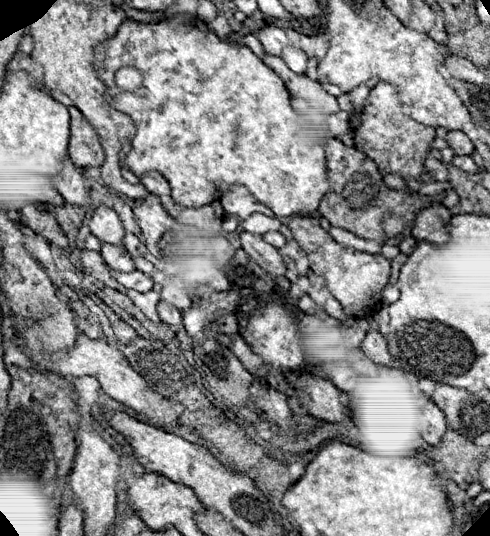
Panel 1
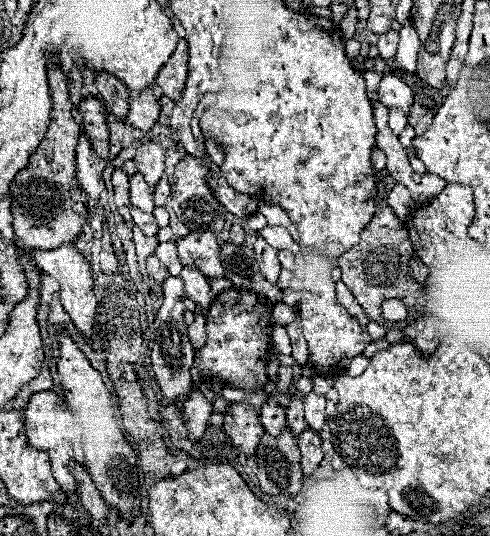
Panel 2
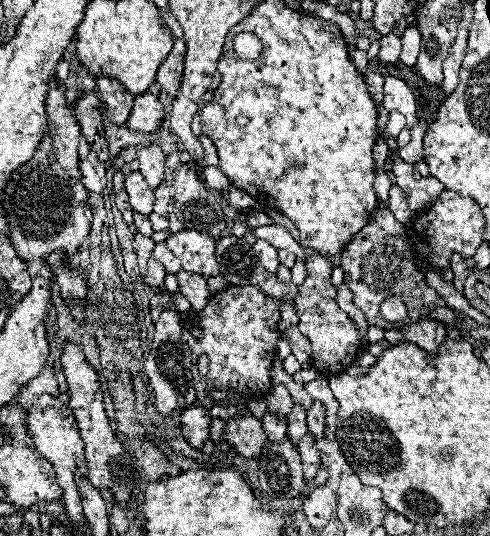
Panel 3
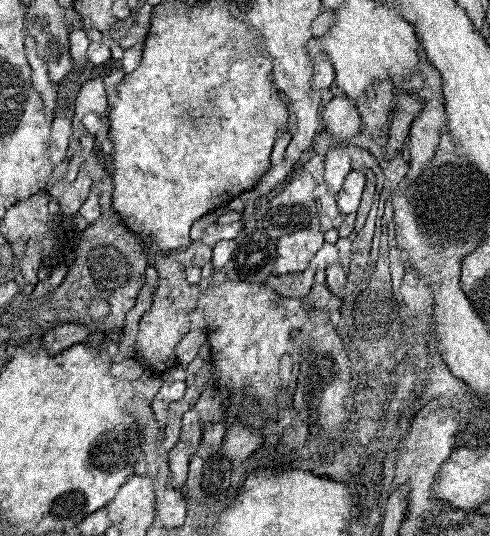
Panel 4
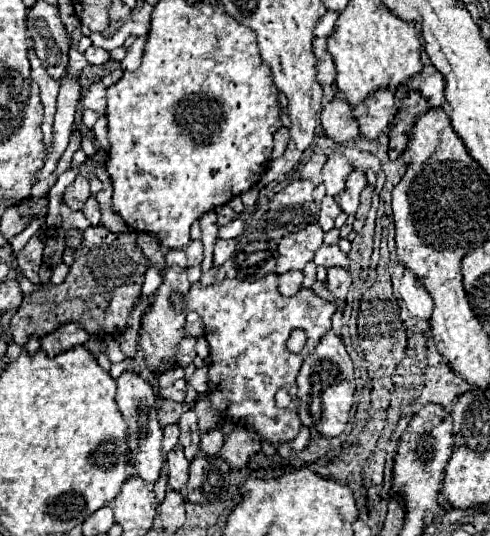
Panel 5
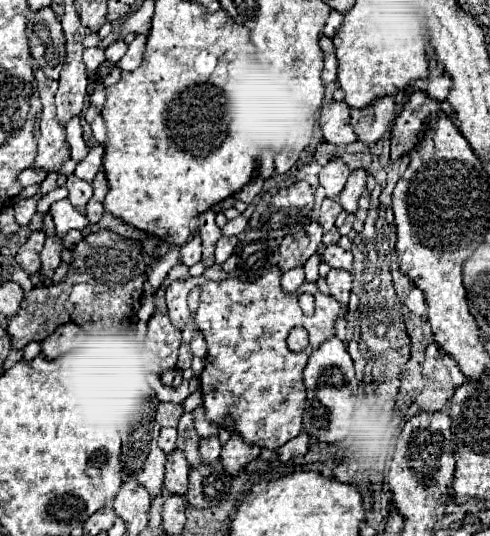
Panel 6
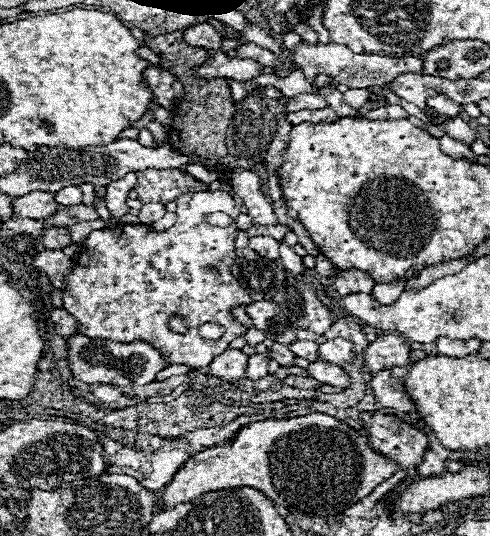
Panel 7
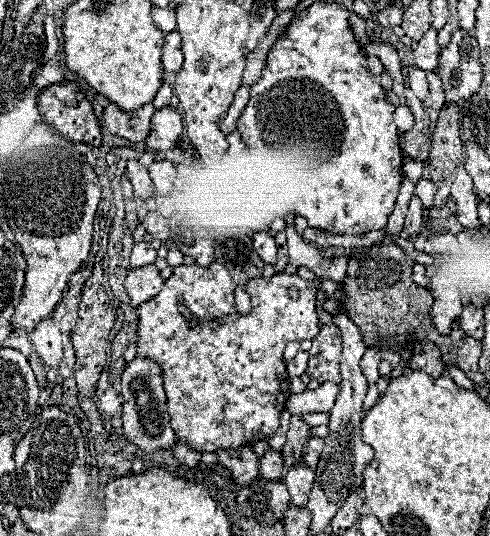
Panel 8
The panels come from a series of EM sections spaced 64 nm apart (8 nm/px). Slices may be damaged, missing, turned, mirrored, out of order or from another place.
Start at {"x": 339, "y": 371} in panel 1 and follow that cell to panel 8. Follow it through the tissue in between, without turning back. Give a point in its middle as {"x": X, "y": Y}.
{"x": 271, "y": 465}

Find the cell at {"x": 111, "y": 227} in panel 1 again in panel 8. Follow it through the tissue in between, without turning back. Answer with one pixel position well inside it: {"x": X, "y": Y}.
{"x": 162, "y": 172}

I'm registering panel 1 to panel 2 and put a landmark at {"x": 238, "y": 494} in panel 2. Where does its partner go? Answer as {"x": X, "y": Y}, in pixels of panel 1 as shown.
{"x": 359, "y": 463}

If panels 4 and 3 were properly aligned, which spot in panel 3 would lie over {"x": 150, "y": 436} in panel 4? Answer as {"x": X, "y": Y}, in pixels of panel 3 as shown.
{"x": 339, "y": 436}

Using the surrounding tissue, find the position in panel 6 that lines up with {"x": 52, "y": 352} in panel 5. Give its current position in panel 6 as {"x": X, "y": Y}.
{"x": 52, "y": 352}

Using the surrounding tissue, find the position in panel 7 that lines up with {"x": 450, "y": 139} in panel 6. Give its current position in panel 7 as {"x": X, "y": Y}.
{"x": 382, "y": 468}

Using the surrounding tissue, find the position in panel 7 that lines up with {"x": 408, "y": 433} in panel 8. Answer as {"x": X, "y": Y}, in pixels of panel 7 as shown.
{"x": 86, "y": 99}

